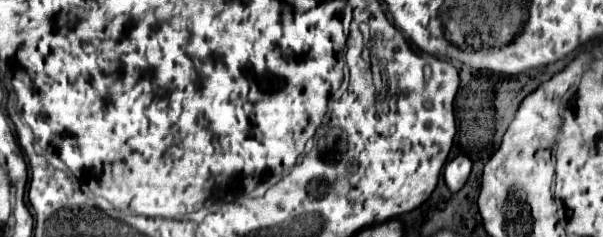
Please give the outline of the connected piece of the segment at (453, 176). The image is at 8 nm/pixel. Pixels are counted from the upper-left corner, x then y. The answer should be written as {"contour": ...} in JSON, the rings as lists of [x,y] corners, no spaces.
{"contour":[[[456,155],[444,169],[444,181],[448,189],[452,193],[458,193],[466,185],[470,171],[472,171],[472,161],[466,155]]]}

